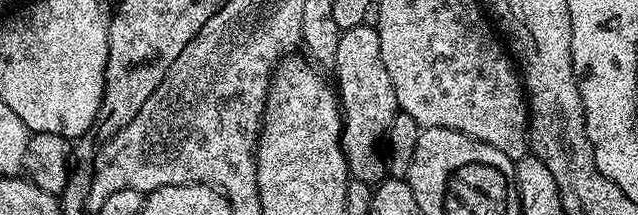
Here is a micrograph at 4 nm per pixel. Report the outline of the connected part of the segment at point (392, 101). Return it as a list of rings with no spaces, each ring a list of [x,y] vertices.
[[[367,23],[360,27],[341,30],[332,77],[336,82],[336,92],[342,106],[342,150],[346,156],[346,165],[350,169],[351,178],[376,187],[388,176],[387,158],[384,156],[384,138],[400,110],[396,91],[392,87],[392,79],[388,79],[388,67],[384,67],[384,59],[380,55],[380,35],[373,24]]]

